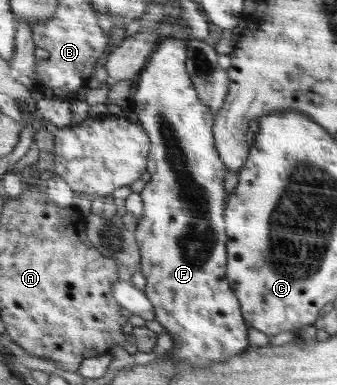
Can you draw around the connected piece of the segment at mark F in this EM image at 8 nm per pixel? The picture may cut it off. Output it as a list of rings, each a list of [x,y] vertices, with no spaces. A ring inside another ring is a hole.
[[[172,37],[164,39],[158,43],[156,49],[149,57],[149,61],[138,75],[137,85],[132,97],[132,108],[138,117],[138,121],[142,124],[142,127],[145,128],[145,132],[148,134],[151,143],[147,157],[147,172],[150,173],[151,178],[146,182],[146,187],[144,187],[144,190],[140,193],[144,206],[144,215],[142,219],[138,221],[136,230],[134,231],[134,237],[141,253],[140,270],[147,281],[143,292],[148,296],[150,302],[152,302],[152,306],[154,306],[154,319],[166,328],[166,333],[170,335],[174,342],[173,348],[171,348],[166,355],[172,356],[172,359],[176,361],[188,360],[188,362],[192,362],[194,365],[198,366],[198,363],[204,363],[204,365],[206,365],[208,361],[222,361],[224,357],[242,354],[249,345],[248,323],[244,321],[244,316],[242,316],[240,311],[238,298],[236,297],[236,294],[234,294],[234,290],[230,288],[230,282],[226,277],[226,243],[228,235],[225,232],[224,221],[224,198],[226,197],[224,181],[228,171],[226,170],[226,167],[224,167],[224,163],[222,163],[218,151],[216,151],[213,138],[214,120],[212,113],[209,112],[208,107],[206,107],[200,100],[200,97],[198,97],[194,84],[186,71],[186,58],[187,43],[185,40]]]

